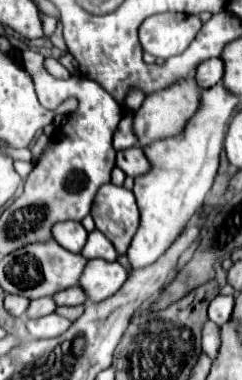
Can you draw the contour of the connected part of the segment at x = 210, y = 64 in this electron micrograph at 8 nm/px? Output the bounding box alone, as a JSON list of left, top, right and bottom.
[197,57,223,89]

